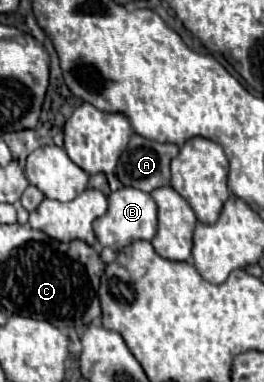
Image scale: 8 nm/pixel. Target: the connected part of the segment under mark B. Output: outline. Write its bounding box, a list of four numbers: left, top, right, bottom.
[93,187,157,251]

